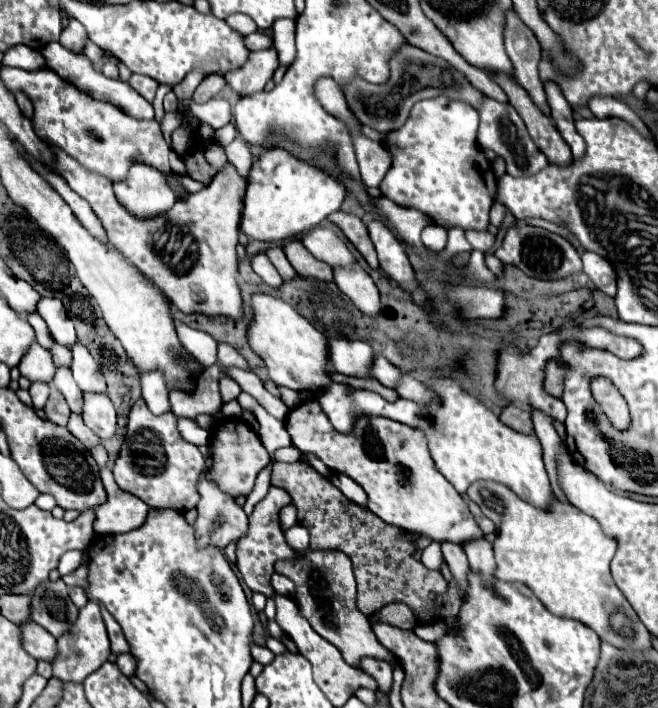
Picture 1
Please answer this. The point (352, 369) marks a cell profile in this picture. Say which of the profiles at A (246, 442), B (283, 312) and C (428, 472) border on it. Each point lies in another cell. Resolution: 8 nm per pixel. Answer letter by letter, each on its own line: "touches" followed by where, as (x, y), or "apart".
A: apart
B: touches (327, 352)
C: apart

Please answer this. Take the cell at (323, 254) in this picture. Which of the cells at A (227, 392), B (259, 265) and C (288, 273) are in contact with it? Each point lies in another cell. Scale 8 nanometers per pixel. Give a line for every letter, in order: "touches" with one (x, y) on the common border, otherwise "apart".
A: apart
B: apart
C: apart

